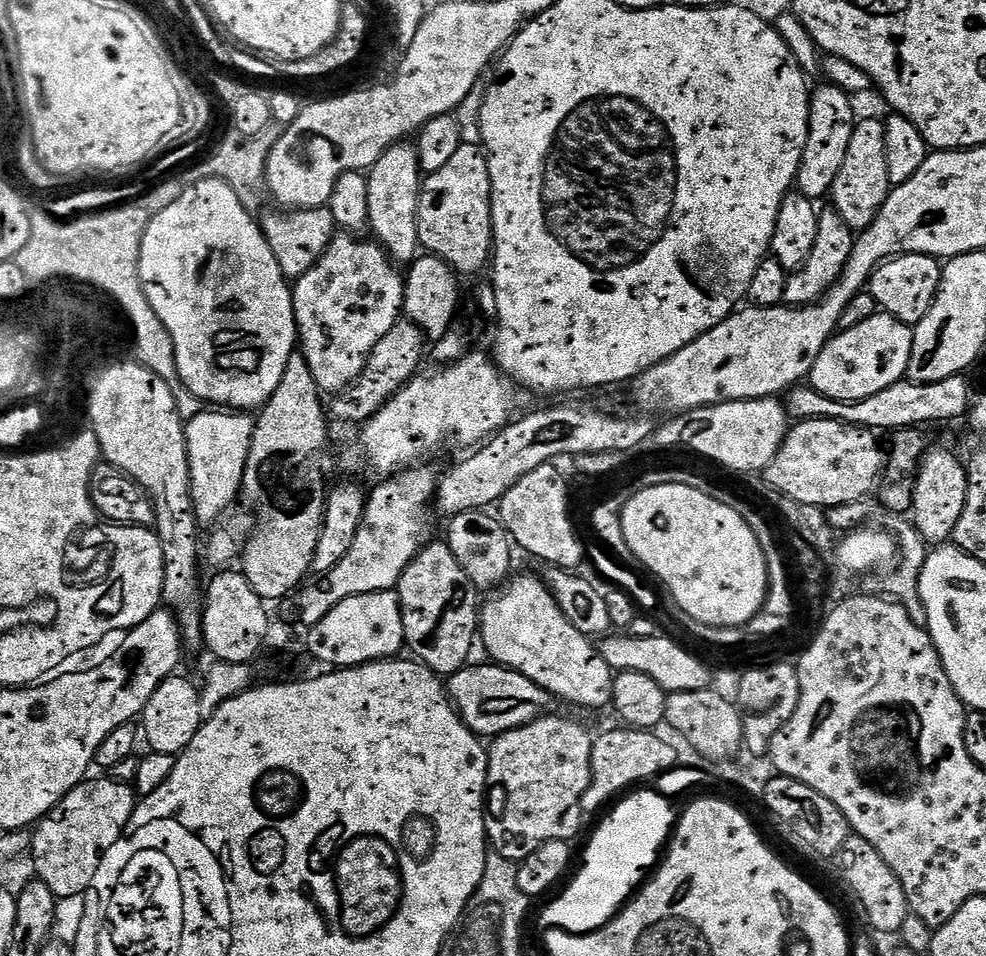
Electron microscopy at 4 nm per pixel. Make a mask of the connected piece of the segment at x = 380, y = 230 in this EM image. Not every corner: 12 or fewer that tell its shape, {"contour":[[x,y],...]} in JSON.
{"contour":[[392,145],[373,168],[371,235],[397,265],[421,251],[416,145]]}

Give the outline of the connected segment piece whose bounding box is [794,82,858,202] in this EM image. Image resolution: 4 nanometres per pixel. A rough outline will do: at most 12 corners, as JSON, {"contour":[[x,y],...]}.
{"contour":[[824,82],[810,96],[806,150],[794,185],[831,193],[858,113]]}

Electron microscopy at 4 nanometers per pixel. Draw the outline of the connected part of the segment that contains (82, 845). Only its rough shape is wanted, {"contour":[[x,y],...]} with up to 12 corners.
{"contour":[[85,779],[32,832],[59,899],[85,895],[138,803],[131,783]]}

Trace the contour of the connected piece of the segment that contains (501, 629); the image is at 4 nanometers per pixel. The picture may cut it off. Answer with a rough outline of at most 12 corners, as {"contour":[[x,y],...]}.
{"contour":[[539,575],[480,609],[495,663],[580,708],[612,702],[614,670]]}

